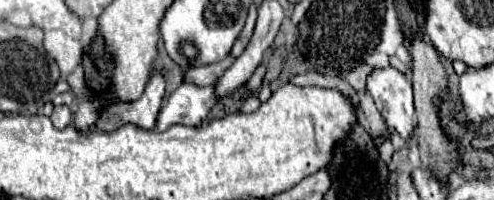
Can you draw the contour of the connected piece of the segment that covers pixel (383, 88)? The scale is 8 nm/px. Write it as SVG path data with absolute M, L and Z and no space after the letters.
M395 68L375 70L365 84L367 94L373 98L377 110L383 114L387 128L399 134L405 142L413 136L413 90L409 78Z

